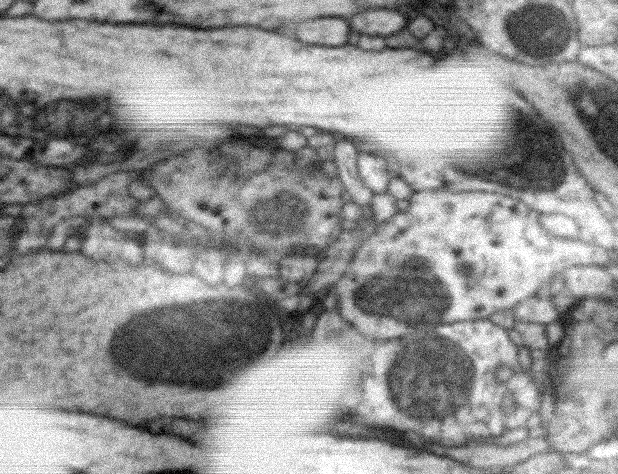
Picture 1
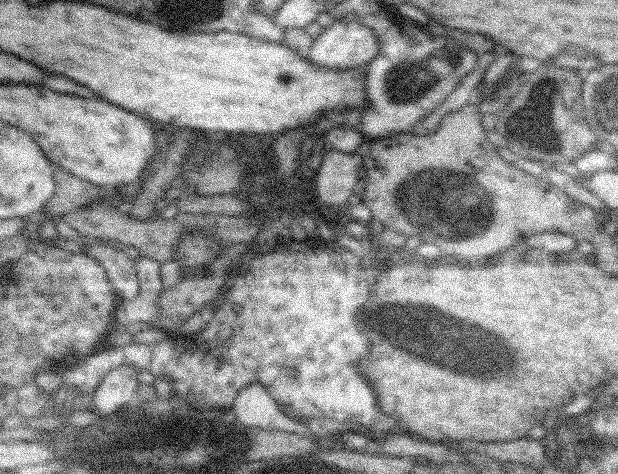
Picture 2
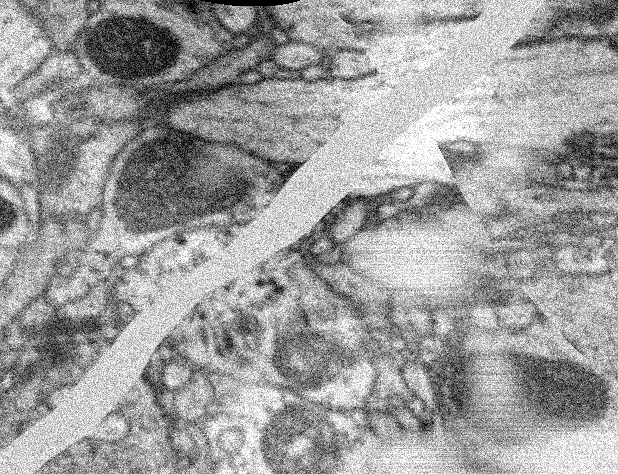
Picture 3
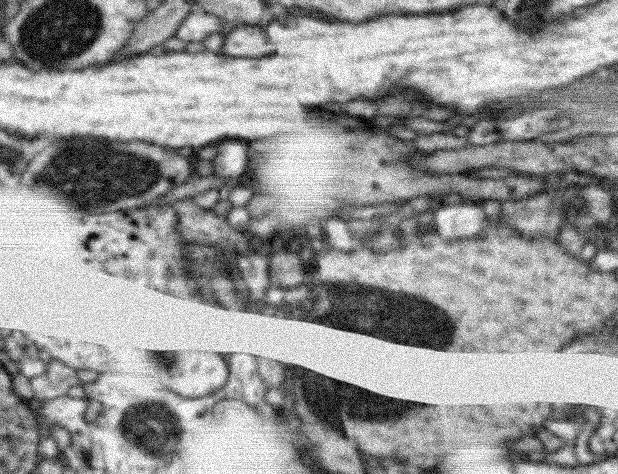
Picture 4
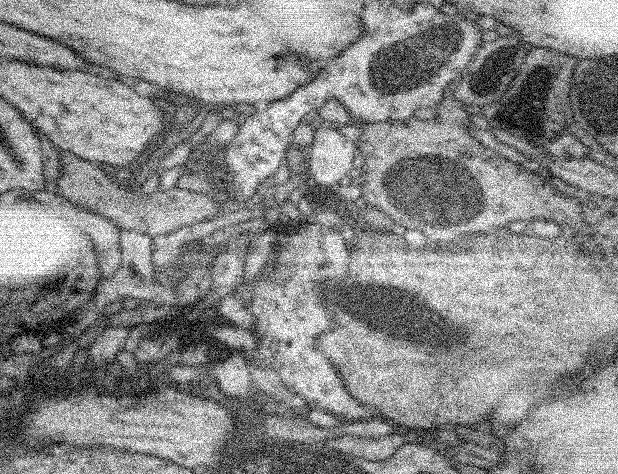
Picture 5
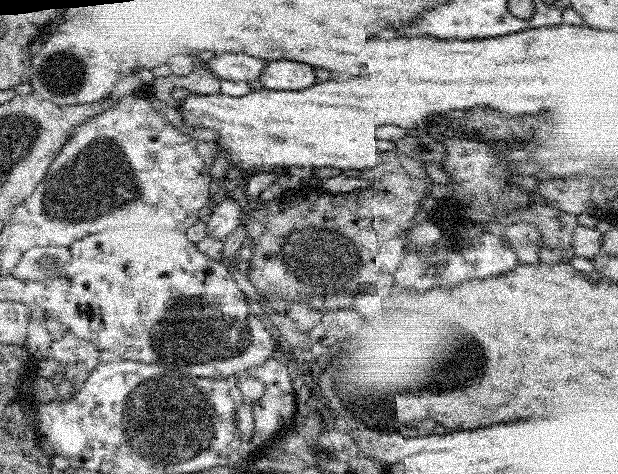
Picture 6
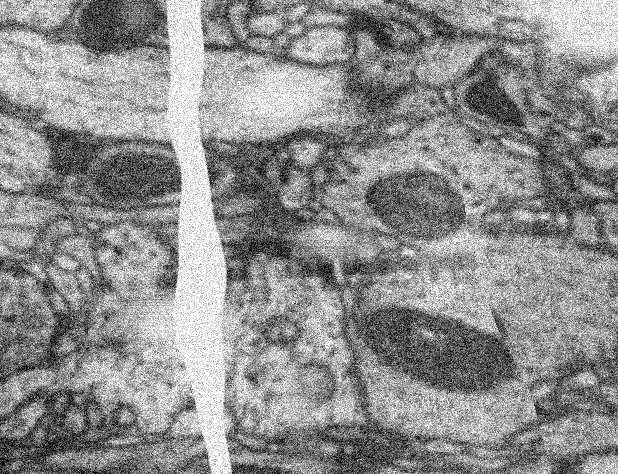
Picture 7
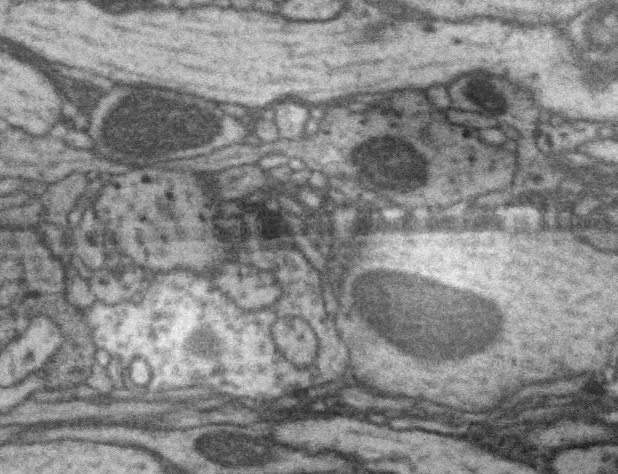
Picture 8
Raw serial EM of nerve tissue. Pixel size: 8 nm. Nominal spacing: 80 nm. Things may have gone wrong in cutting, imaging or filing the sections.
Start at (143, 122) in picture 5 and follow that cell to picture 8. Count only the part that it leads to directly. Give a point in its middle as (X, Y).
(25, 96)

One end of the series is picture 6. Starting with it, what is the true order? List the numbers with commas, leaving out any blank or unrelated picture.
6, 1, 3, 4, 8, 7, 2, 5

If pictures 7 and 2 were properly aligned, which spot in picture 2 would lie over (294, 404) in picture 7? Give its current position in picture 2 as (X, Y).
(331, 400)

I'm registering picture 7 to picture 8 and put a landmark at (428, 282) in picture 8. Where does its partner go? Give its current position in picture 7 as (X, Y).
(454, 321)

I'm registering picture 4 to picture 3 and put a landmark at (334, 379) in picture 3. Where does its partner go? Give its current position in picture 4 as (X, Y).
(194, 373)

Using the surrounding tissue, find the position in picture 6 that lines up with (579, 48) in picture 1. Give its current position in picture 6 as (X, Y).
(23, 83)

